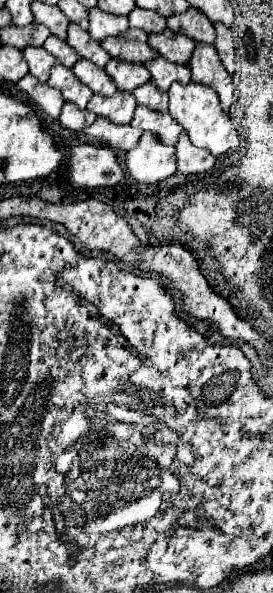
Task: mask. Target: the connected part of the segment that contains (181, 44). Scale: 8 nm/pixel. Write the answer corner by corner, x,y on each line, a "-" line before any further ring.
163,30
159,34
149,34
149,46
171,62
187,64
189,56
193,54
195,40
171,30

